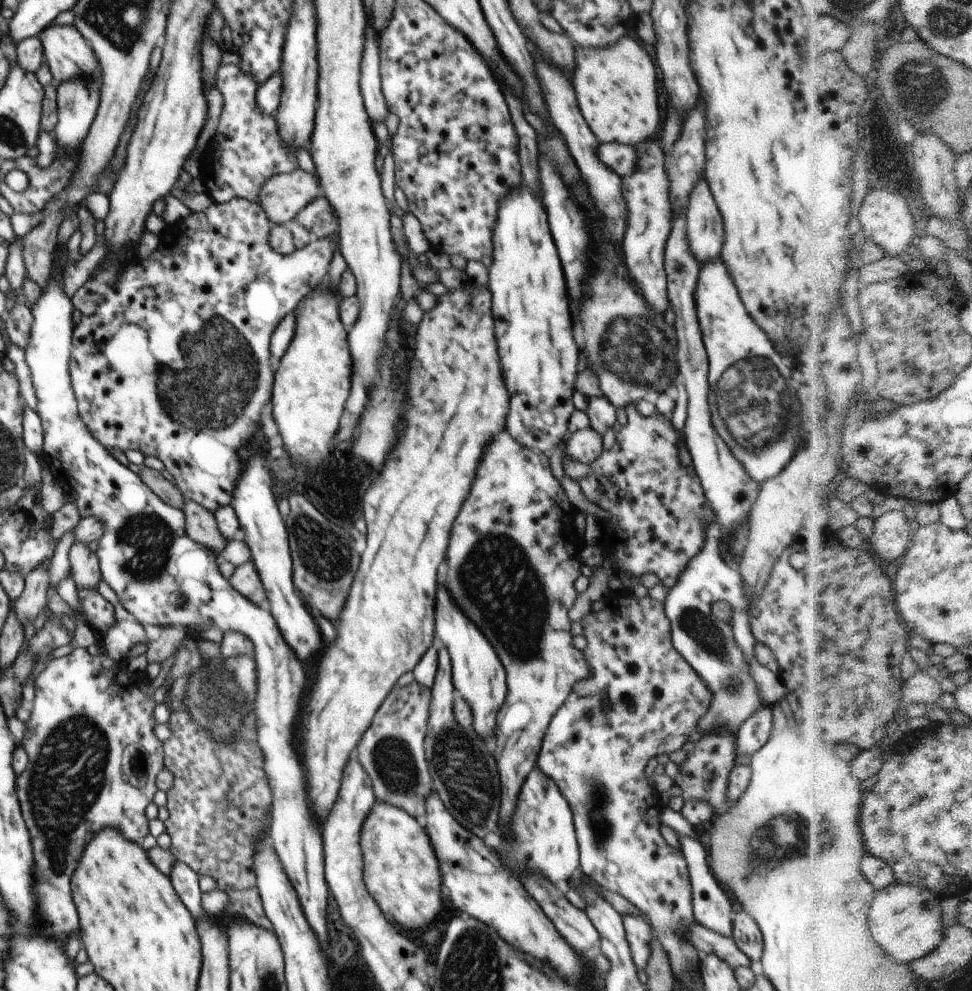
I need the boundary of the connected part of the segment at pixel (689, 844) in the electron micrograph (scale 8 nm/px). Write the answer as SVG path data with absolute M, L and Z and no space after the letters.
M679 836L681 844L681 853L684 860L687 862L689 870L689 879L691 882L691 899L693 904L693 915L696 921L702 926L709 928L717 933L722 933L724 936L733 936L733 920L732 906L728 896L724 894L724 890L714 878L711 868L708 868L708 859L702 844L699 841L690 837Z

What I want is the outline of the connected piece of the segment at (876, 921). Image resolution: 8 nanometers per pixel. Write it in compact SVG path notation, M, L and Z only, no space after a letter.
M896 883L878 890L869 912L870 928L878 944L899 963L906 964L935 951L946 935L941 899L932 889L916 885Z

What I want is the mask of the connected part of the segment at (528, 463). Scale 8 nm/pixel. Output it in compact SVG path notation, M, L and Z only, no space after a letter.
M507 430L498 432L484 450L476 480L462 504L462 510L458 512L446 552L448 570L444 586L450 590L462 612L468 614L491 641L507 674L506 698L498 711L495 728L498 748L502 750L500 758L496 758L502 780L499 816L502 829L511 823L520 788L528 772L537 766L536 760L549 722L568 698L566 694L572 692L578 680L589 675L585 656L572 641L574 635L570 631L572 622L568 614L577 599L574 582L581 575L582 568L578 552L582 550L583 543L578 539L574 525L578 511L568 499L561 482L552 474L549 457L550 454L541 454L518 444Z

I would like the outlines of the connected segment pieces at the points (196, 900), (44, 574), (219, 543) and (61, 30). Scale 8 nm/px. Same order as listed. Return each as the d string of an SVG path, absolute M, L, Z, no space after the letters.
M175 859L169 879L172 881L174 890L182 899L184 906L188 908L196 921L198 919L209 919L209 914L204 912L200 902L200 896L203 892L198 887L198 878L199 874L197 872L194 872L187 864Z
M50 559L36 565L25 577L25 587L22 594L14 601L12 608L18 620L26 626L34 621L38 614L47 606L46 591L49 587L50 575L48 572Z
M190 500L185 501L182 512L185 516L186 535L190 540L209 548L218 558L228 542L218 528L215 514L196 501Z
M52 23L38 36L43 46L45 62L54 83L63 83L78 77L96 81L99 60L80 31L72 25Z

